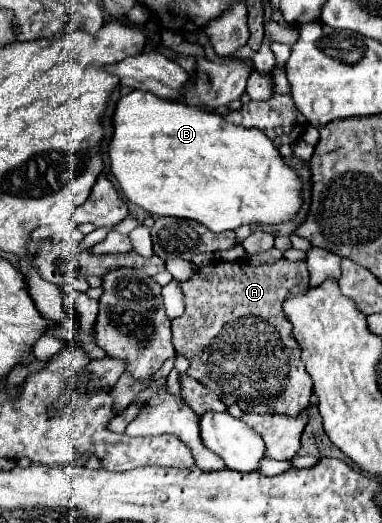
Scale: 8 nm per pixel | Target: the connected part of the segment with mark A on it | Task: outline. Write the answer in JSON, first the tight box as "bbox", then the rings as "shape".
{"bbox":[172,260,312,416],"shape":[[[278,260],[274,264],[262,264],[262,266],[254,266],[248,262],[214,262],[214,264],[206,264],[202,268],[198,268],[194,272],[194,276],[186,282],[180,284],[180,290],[184,294],[184,304],[186,310],[180,318],[172,320],[172,344],[176,348],[178,354],[184,354],[190,360],[190,376],[194,380],[198,380],[200,384],[204,384],[206,388],[210,388],[212,392],[216,392],[220,396],[220,400],[230,406],[230,404],[238,404],[242,408],[242,412],[276,412],[276,414],[290,414],[296,416],[296,412],[302,412],[306,406],[310,406],[310,396],[312,396],[312,380],[310,374],[306,372],[304,362],[300,360],[300,346],[292,336],[292,324],[286,318],[284,310],[282,310],[282,302],[296,292],[306,292],[308,290],[308,270],[304,262],[288,262],[288,260]]]}

